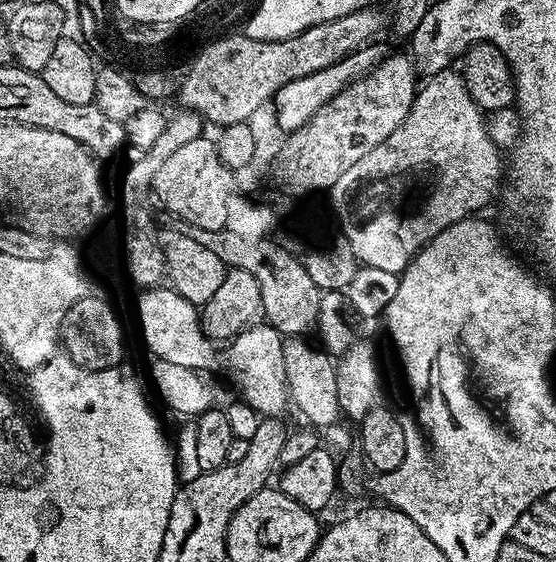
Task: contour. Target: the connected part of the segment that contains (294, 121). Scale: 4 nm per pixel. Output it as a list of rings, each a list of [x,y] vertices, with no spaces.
[[[375,41],[366,44],[360,50],[356,50],[329,66],[328,69],[322,69],[318,73],[309,74],[308,77],[302,77],[297,81],[289,82],[283,89],[277,91],[274,95],[273,103],[277,107],[279,123],[286,133],[298,131],[309,121],[316,112],[326,106],[328,100],[331,100],[336,93],[340,93],[348,85],[362,79],[379,64],[388,59],[392,53],[392,48],[383,41]]]

